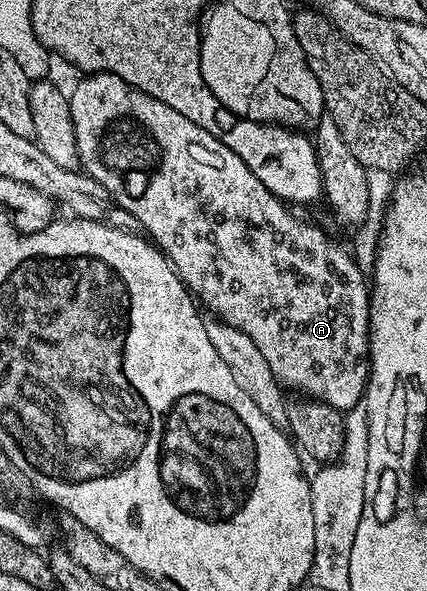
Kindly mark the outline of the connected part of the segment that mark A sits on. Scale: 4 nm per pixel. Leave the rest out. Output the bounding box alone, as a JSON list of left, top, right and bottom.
[69,73,371,411]

